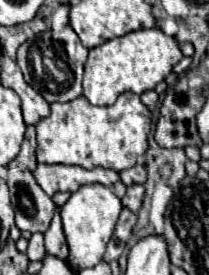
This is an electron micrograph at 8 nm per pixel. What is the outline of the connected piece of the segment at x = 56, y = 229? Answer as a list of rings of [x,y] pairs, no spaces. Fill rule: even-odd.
[[[55,207],[55,215],[51,219],[51,225],[45,231],[45,249],[47,253],[65,259],[69,249],[65,245],[65,235],[63,235],[63,227],[61,227],[61,215],[59,215],[59,207]]]

